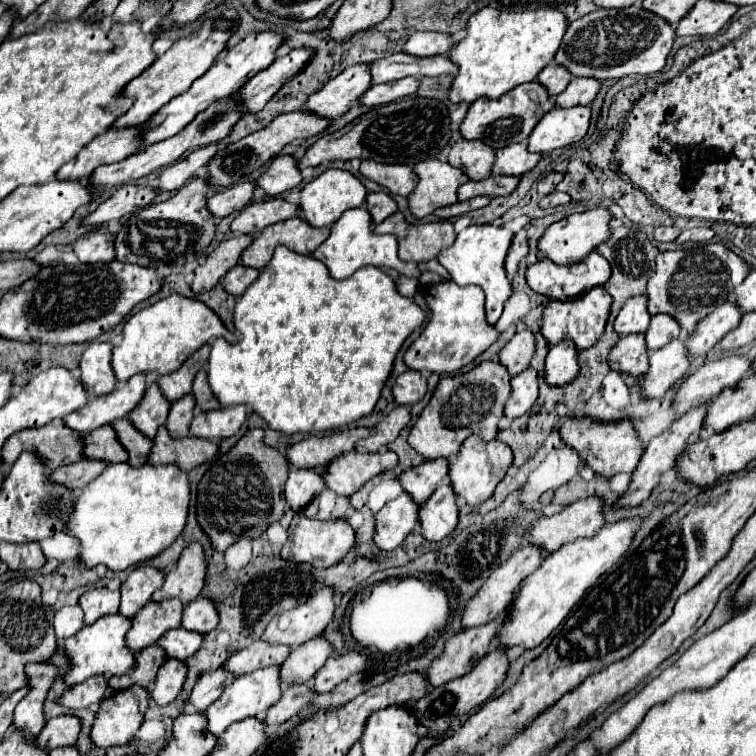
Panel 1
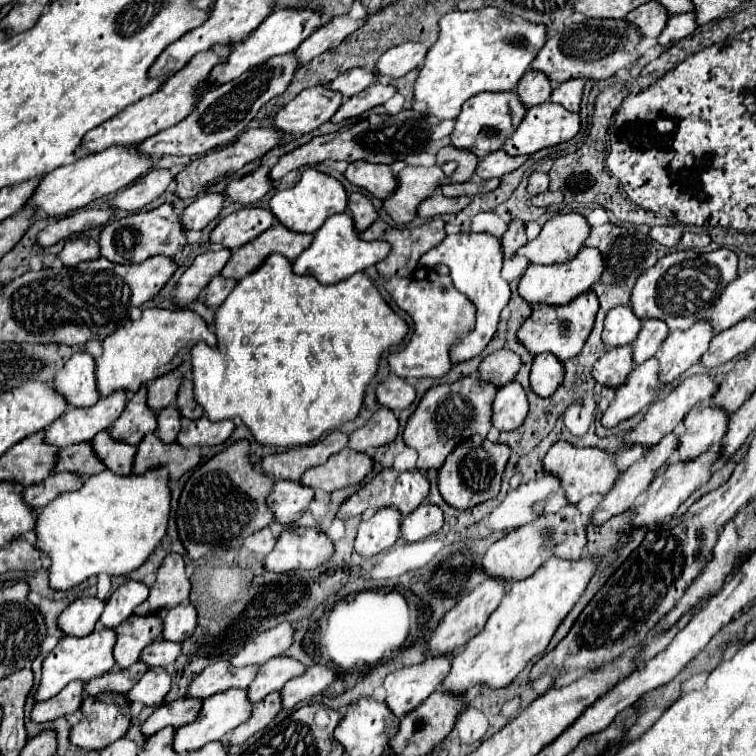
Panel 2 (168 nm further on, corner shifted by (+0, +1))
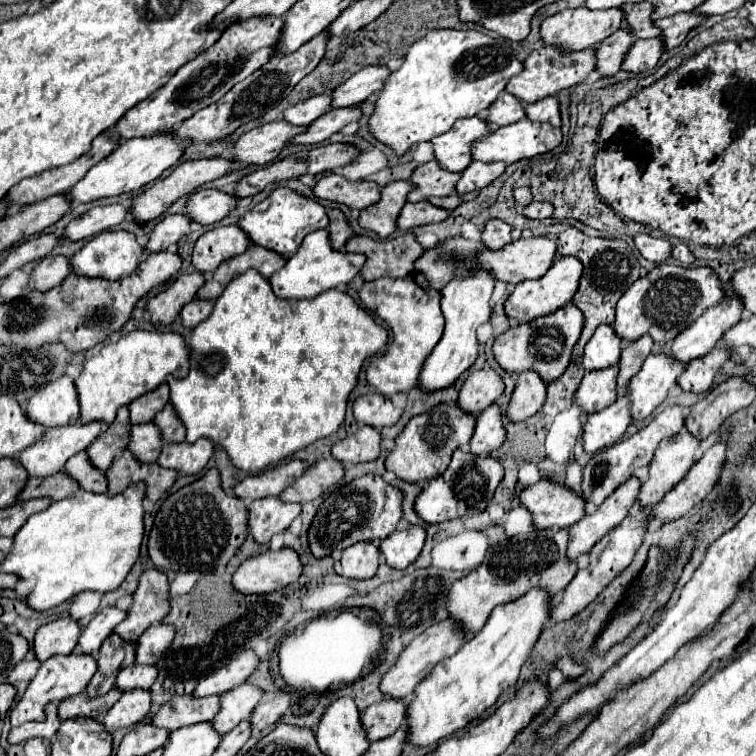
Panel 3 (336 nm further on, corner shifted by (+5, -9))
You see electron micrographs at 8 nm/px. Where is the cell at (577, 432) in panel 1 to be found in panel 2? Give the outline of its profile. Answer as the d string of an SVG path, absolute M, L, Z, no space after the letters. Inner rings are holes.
M559 441L547 451L547 455L543 459L543 471L551 473L553 477L557 477L561 481L565 499L571 505L575 505L577 501L581 501L587 495L595 495L595 493L605 495L619 477L619 471L615 467L615 453L607 453L601 449L579 449L567 441Z

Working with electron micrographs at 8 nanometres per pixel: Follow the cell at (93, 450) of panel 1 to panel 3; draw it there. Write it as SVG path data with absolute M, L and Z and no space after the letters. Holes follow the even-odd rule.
M58 471L58 475L50 475L50 479L28 479L24 491L20 493L20 501L34 497L52 497L60 501L64 497L72 497L78 489L78 483L66 475L66 471Z

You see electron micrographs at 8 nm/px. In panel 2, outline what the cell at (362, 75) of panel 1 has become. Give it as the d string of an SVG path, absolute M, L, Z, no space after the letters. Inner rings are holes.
M311 87L301 91L293 101L283 105L273 117L273 127L283 133L285 139L299 139L305 133L321 127L339 109L343 97L331 93L327 87Z

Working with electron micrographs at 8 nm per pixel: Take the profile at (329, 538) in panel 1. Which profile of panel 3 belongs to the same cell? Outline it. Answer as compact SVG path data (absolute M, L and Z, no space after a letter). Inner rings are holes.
M282 547L278 551L264 551L246 559L234 573L232 585L236 591L248 593L272 593L284 589L288 583L298 581L302 575L302 561L294 549Z

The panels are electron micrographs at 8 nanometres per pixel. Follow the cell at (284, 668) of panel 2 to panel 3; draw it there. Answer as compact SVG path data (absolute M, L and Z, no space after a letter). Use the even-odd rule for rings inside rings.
M242 683L230 689L222 697L222 707L220 713L214 717L214 727L224 735L240 721L246 721L254 713L254 707L262 701L262 695L264 691L252 683Z

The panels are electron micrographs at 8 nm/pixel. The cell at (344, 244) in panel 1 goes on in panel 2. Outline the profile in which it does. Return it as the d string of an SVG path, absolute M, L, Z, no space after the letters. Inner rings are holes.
M341 213L341 215L329 217L315 231L315 237L313 237L309 249L305 249L293 261L293 273L311 275L319 283L331 285L331 283L339 283L341 279L347 279L349 275L363 271L365 267L379 263L389 251L391 251L391 247L387 247L385 241L361 241L359 235L351 227L351 217L347 217L347 213Z

